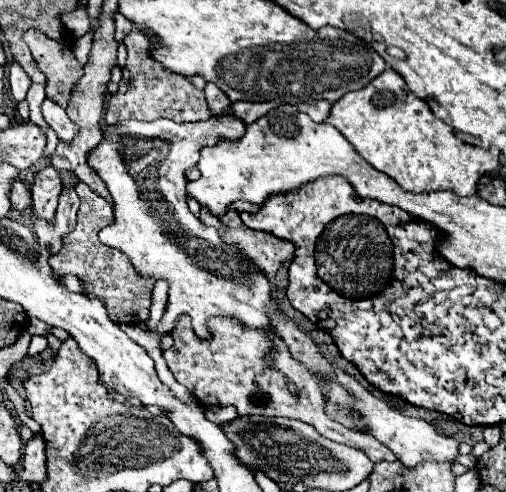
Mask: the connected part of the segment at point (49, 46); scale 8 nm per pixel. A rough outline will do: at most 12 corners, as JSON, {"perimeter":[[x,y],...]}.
{"perimeter":[[35,28],[23,40],[47,76],[47,98],[67,108],[83,66]]}

